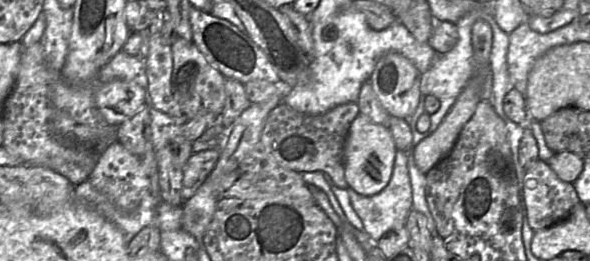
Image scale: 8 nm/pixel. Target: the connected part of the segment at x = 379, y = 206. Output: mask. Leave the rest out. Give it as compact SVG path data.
M397 150L393 166L391 179L387 186L378 194L373 196L363 196L353 191L350 187L346 189L350 197L351 205L360 218L364 232L372 239L377 241L388 231L401 228L412 209L412 189L407 168L407 152Z

